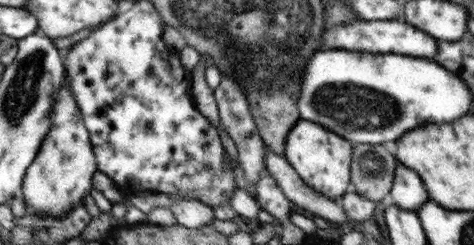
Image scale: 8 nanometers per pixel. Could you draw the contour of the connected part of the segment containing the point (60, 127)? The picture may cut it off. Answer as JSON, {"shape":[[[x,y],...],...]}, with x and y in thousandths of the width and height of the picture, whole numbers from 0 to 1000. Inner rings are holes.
{"shape":[[[148,322],[135,331],[135,359],[127,359],[127,392],[118,392],[116,420],[118,473],[108,473],[110,539],[101,571],[93,567],[76,649],[55,690],[44,788],[57,849],[68,845],[74,873],[127,890],[139,882],[158,837],[173,833],[181,792],[190,792],[207,653],[198,592],[190,588],[188,539],[165,441],[158,376],[150,367]]]}

